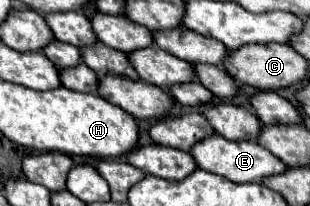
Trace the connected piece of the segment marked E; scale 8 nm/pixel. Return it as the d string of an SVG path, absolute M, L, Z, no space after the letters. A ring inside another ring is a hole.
M216 133L208 135L202 143L196 143L190 149L190 155L200 169L222 175L234 183L260 183L262 177L286 171L286 165L280 163L272 153L264 151L264 147L260 147L256 141L228 141Z

